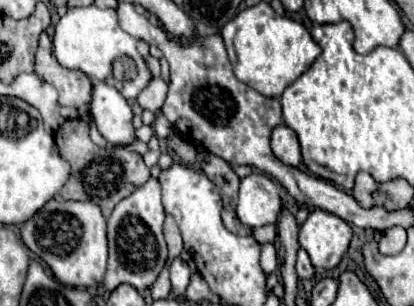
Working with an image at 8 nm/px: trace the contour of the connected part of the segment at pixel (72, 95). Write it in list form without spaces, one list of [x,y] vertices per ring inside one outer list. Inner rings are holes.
[[[46,33],[40,35],[36,53],[36,75],[58,91],[58,103],[64,107],[82,107],[92,101],[92,81],[82,71],[70,71],[62,67],[52,51],[52,41]]]

